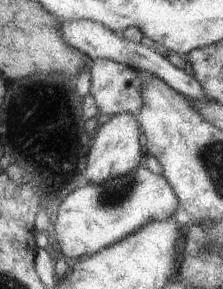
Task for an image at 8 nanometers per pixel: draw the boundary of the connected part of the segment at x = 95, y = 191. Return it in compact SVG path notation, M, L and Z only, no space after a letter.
M142 165L136 168L131 175L120 176L116 180L108 180L104 184L88 183L82 188L78 188L78 190L71 188L67 193L63 193L63 201L59 206L54 223L56 240L58 240L62 252L68 258L90 256L90 254L126 238L126 236L138 231L139 228L146 226L152 220L170 218L179 206L179 196L176 196L175 189L172 188L167 177L154 174L148 167Z

